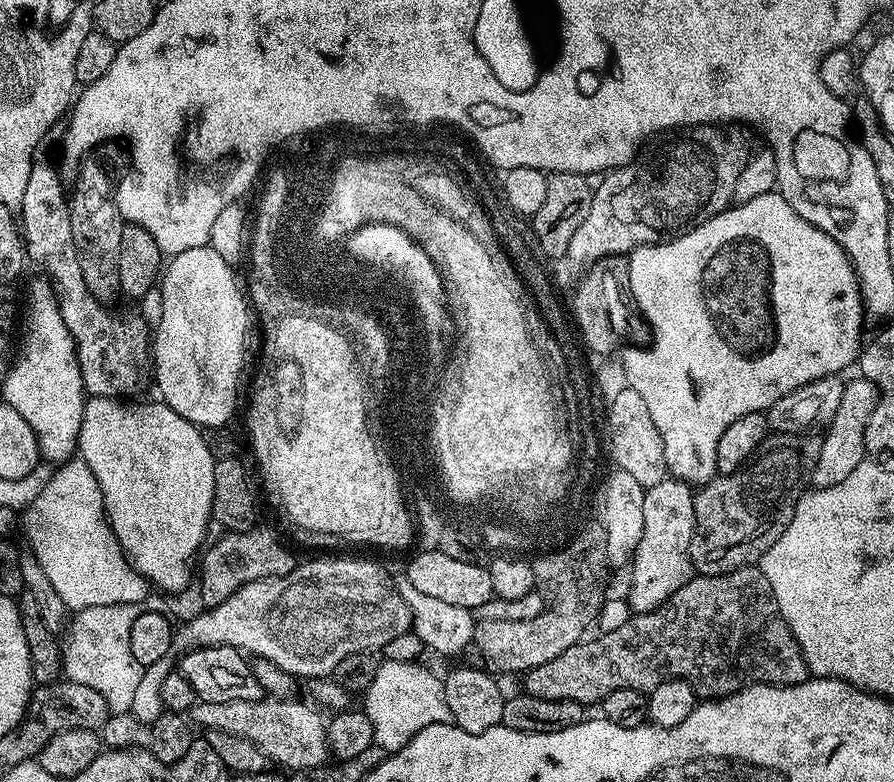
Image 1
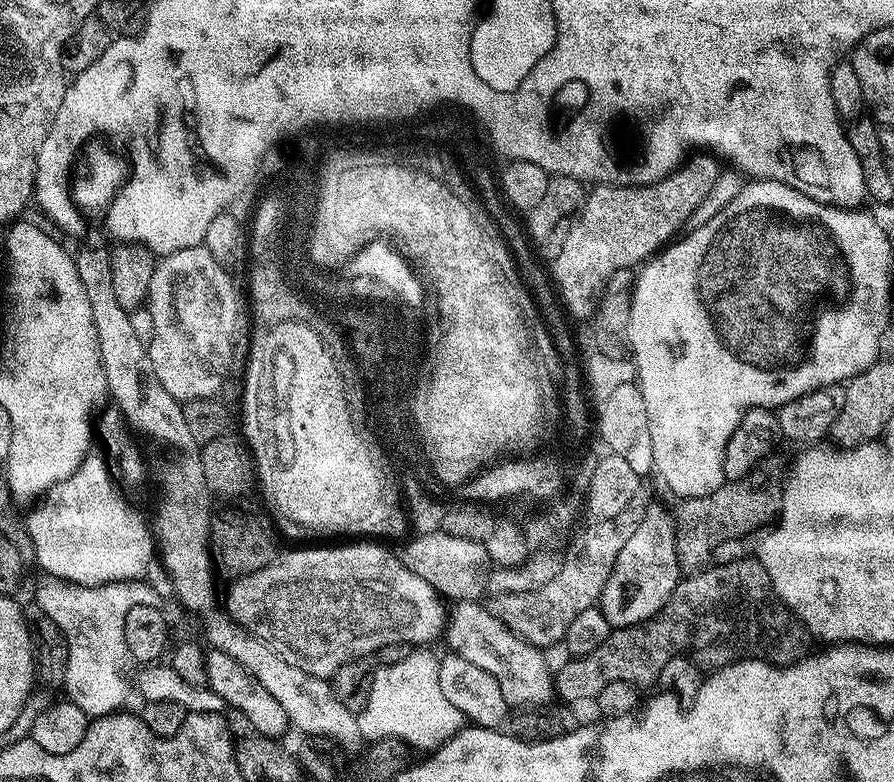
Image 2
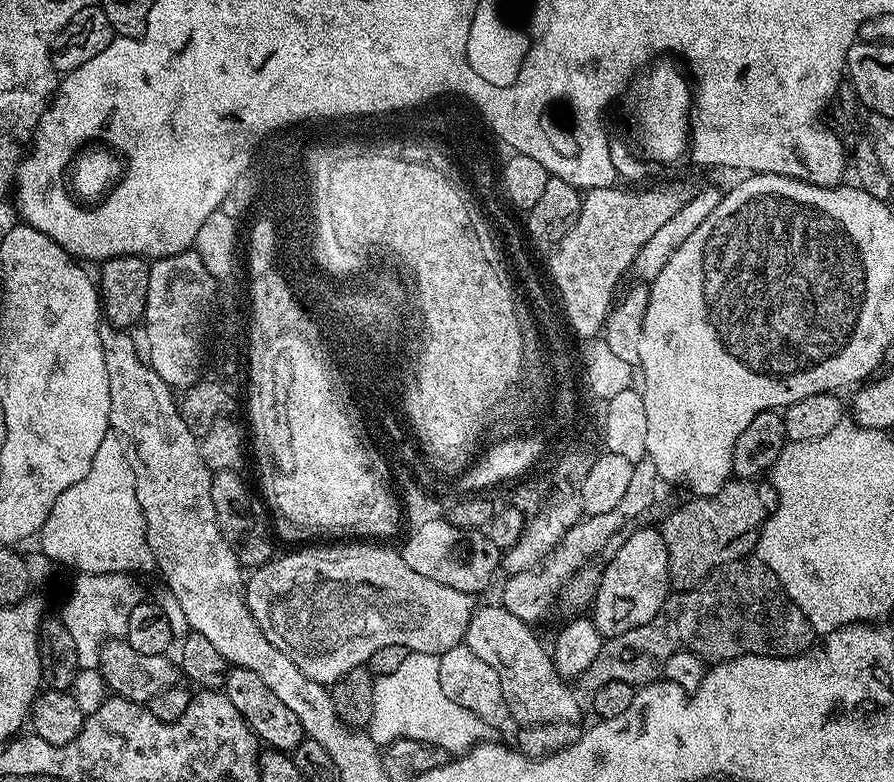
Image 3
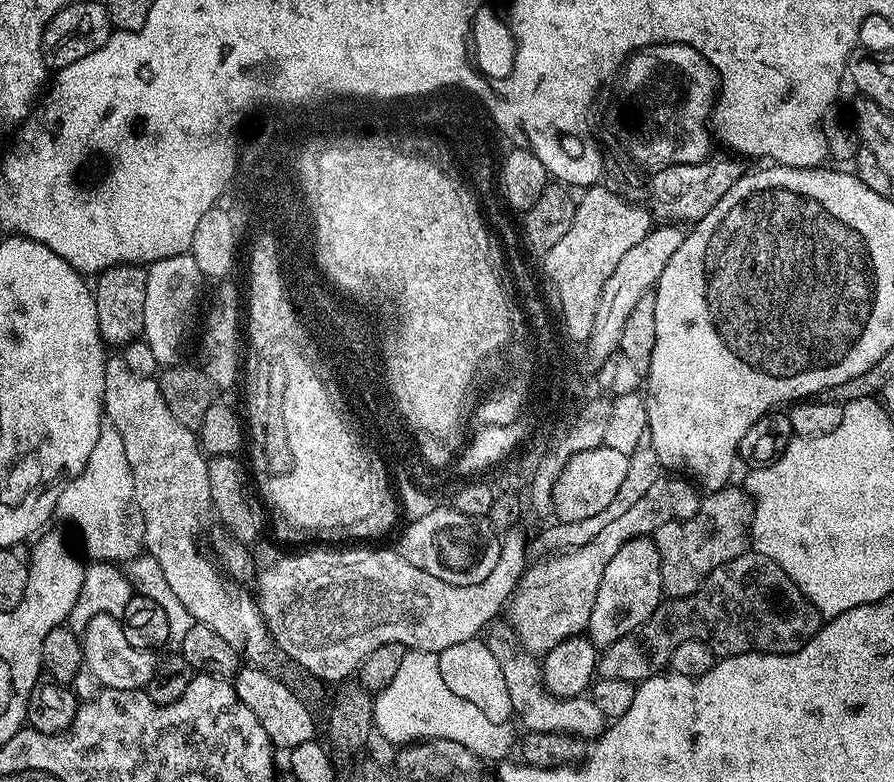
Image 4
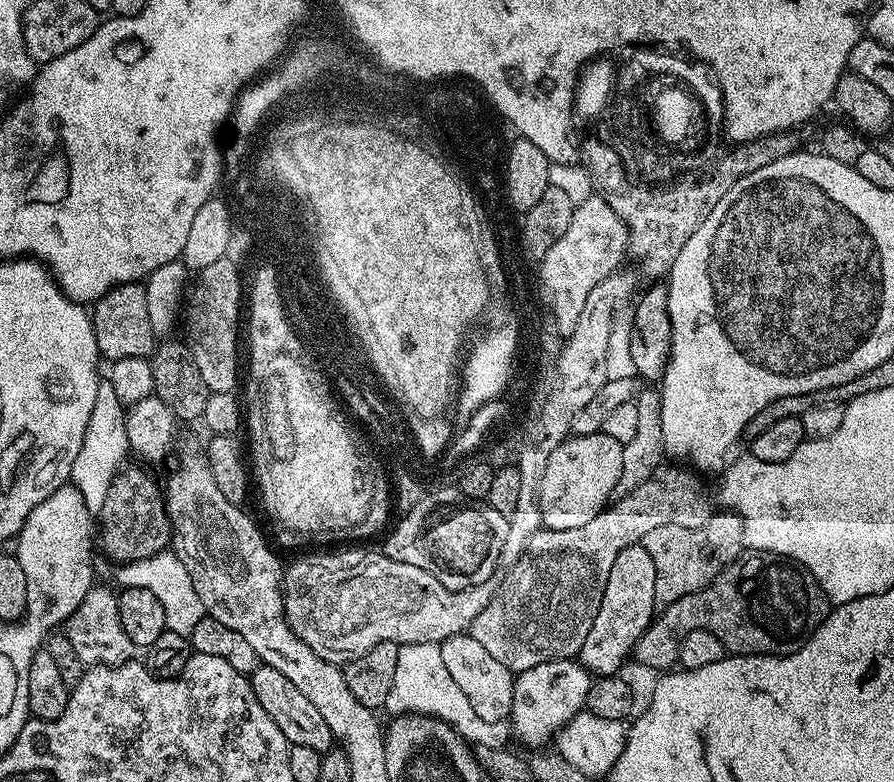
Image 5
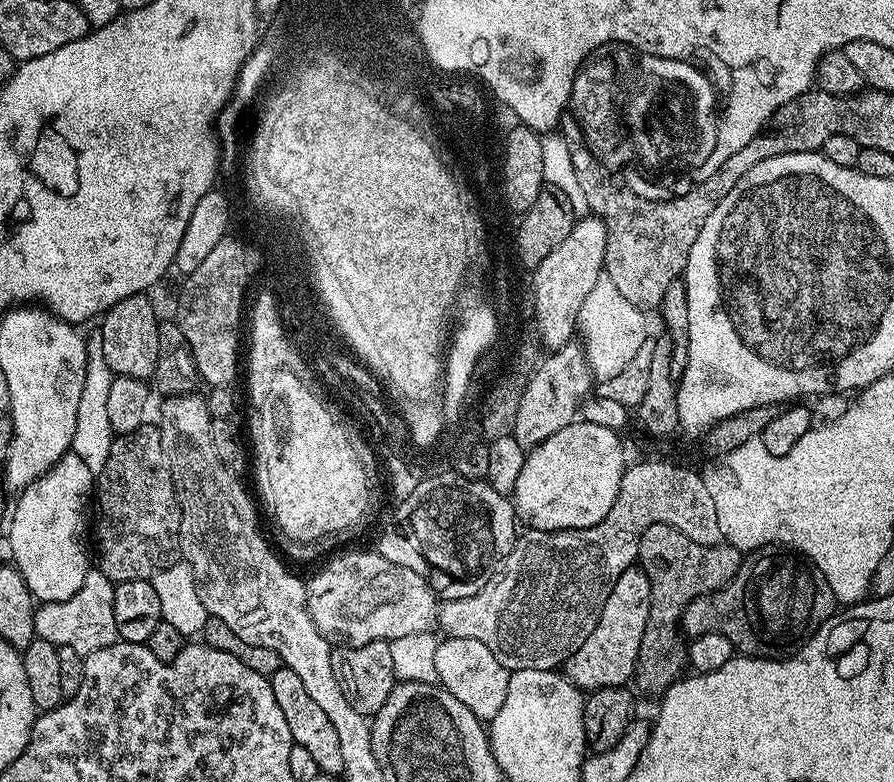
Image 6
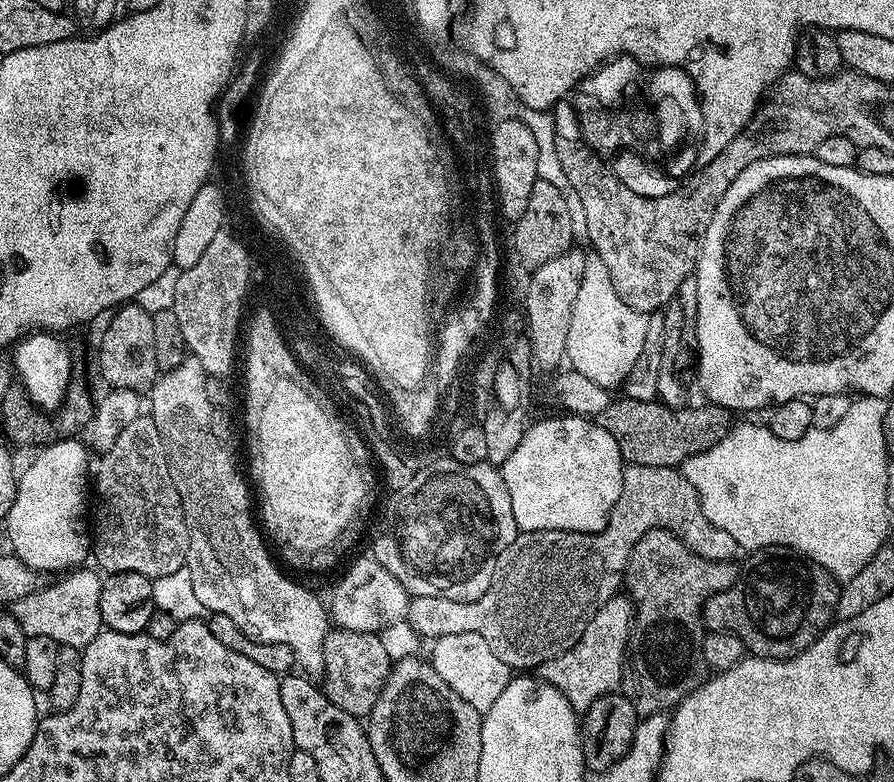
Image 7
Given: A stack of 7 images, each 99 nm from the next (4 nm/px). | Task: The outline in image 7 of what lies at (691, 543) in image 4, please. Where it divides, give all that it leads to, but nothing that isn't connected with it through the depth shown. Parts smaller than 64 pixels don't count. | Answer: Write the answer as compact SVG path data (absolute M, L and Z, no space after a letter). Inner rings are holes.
M655 528L641 535L640 540L636 543L636 549L632 552L630 567L626 572L626 588L628 584L626 592L634 605L634 615L632 617L632 633L628 636L628 650L624 658L624 679L622 681L622 695L630 698L630 702L636 708L637 713L647 714L675 709L676 705L684 697L689 696L695 688L700 687L702 683L700 671L705 671L706 668L704 655L702 654L702 642L706 635L705 629L702 627L704 603L711 600L712 595L716 592L721 592L730 586L734 586L734 582L741 574L741 569L739 567L735 568L736 566L731 560L711 560L710 558L702 558L698 554L694 554L694 550L690 550L684 545L678 536L666 531L664 528Z

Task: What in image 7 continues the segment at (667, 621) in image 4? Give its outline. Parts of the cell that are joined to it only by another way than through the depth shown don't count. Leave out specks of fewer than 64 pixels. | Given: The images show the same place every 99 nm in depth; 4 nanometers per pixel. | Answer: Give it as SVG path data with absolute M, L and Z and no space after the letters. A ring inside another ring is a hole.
M758 548L751 553L752 556L748 560L748 565L743 565L740 577L734 582L734 586L730 586L726 590L716 592L712 595L712 599L704 603L704 615L702 624L705 629L715 630L717 632L733 632L737 638L744 644L745 649L752 656L761 656L764 660L788 660L791 656L796 656L800 652L805 652L806 649L814 643L820 636L821 632L833 623L836 616L836 603L840 597L841 585L835 580L830 572L819 566L804 566L808 568L796 568L796 560L798 561L797 553L790 548Z

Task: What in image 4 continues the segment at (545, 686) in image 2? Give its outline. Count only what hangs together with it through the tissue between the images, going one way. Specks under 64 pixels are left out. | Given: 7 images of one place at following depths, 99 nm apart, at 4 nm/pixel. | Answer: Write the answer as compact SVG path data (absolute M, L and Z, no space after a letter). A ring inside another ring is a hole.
M523 650L514 653L503 653L500 656L502 676L506 678L506 688L510 690L510 706L515 719L533 733L565 732L581 738L599 737L606 727L606 717L598 706L587 695L581 694L575 698L561 698L552 695L542 683L542 668L535 655Z

